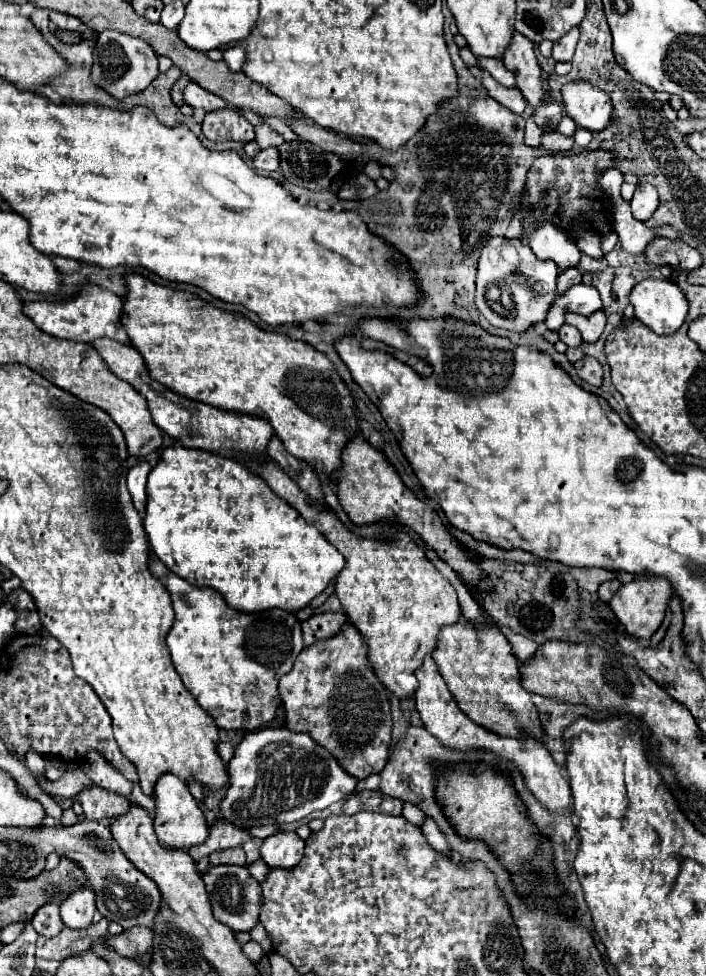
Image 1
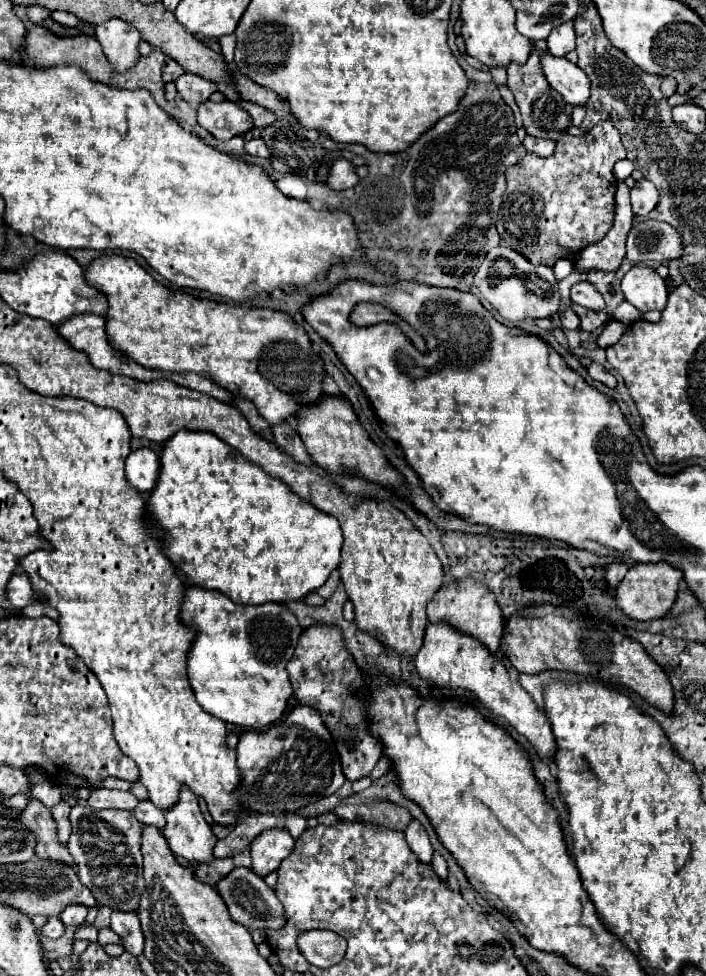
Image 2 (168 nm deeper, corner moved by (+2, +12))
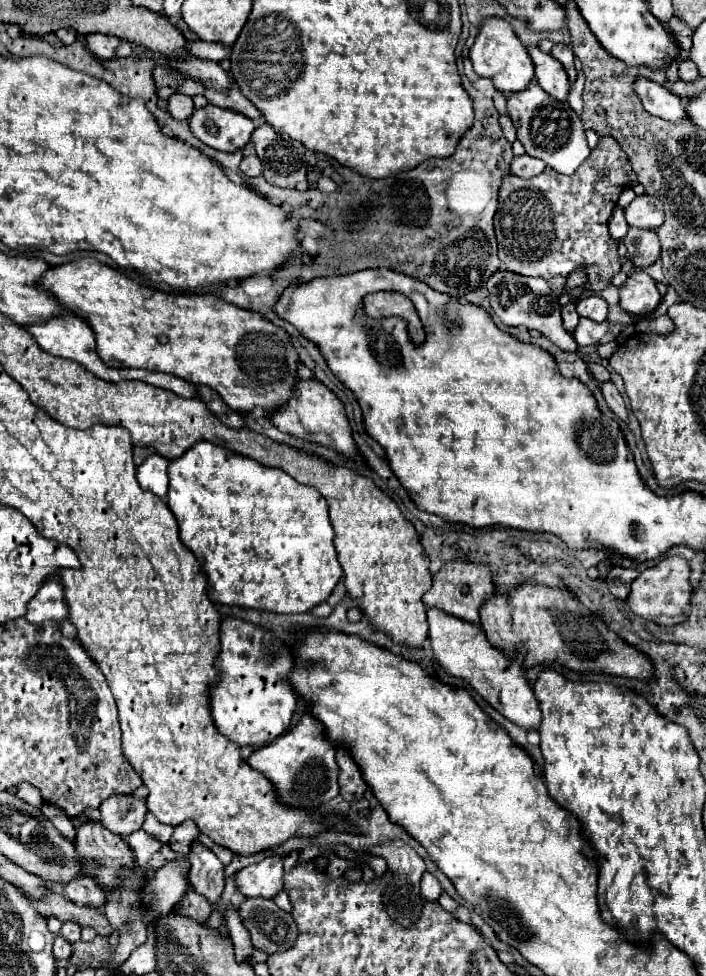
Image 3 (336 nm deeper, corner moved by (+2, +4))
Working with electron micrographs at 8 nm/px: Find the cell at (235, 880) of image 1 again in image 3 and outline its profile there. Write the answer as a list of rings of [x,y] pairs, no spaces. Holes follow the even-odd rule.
[[[244,899],[240,915],[252,935],[254,947],[268,955],[290,949],[298,937],[292,915],[282,909],[278,911],[272,899]]]

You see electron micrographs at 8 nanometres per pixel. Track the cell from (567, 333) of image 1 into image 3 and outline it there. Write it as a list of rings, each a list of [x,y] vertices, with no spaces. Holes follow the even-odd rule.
[[[570,301],[568,305],[562,307],[562,319],[564,319],[566,331],[572,333],[576,329],[576,325],[578,325],[578,319],[580,319],[580,315],[576,313],[576,303],[574,301]]]

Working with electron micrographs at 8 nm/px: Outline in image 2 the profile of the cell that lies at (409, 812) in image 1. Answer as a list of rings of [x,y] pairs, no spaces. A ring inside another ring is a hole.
[[[410,819],[406,833],[406,841],[412,847],[412,851],[418,855],[420,861],[430,863],[432,859],[432,845],[430,845],[430,837],[426,833],[426,829],[422,827],[422,823],[418,819]]]

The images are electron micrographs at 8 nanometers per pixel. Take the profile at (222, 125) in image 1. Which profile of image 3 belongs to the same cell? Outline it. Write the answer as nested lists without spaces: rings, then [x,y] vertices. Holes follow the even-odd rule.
[[[210,103],[194,111],[188,119],[188,125],[192,135],[198,137],[204,145],[226,153],[242,149],[250,141],[252,131],[256,129],[252,119]]]

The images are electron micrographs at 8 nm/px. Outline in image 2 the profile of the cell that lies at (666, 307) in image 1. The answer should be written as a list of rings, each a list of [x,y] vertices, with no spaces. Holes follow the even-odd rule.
[[[634,265],[622,279],[622,293],[624,293],[624,299],[628,303],[632,303],[640,313],[646,313],[646,311],[662,311],[664,305],[668,303],[668,283],[650,267],[640,267],[640,265]]]

